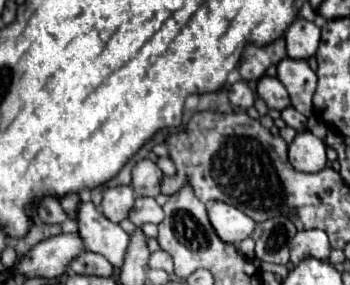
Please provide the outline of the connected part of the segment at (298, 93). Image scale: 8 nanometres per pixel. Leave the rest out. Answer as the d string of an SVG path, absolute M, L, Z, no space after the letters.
M284 58L278 64L278 80L292 98L292 106L304 116L312 116L312 94L316 90L316 72L306 60Z

